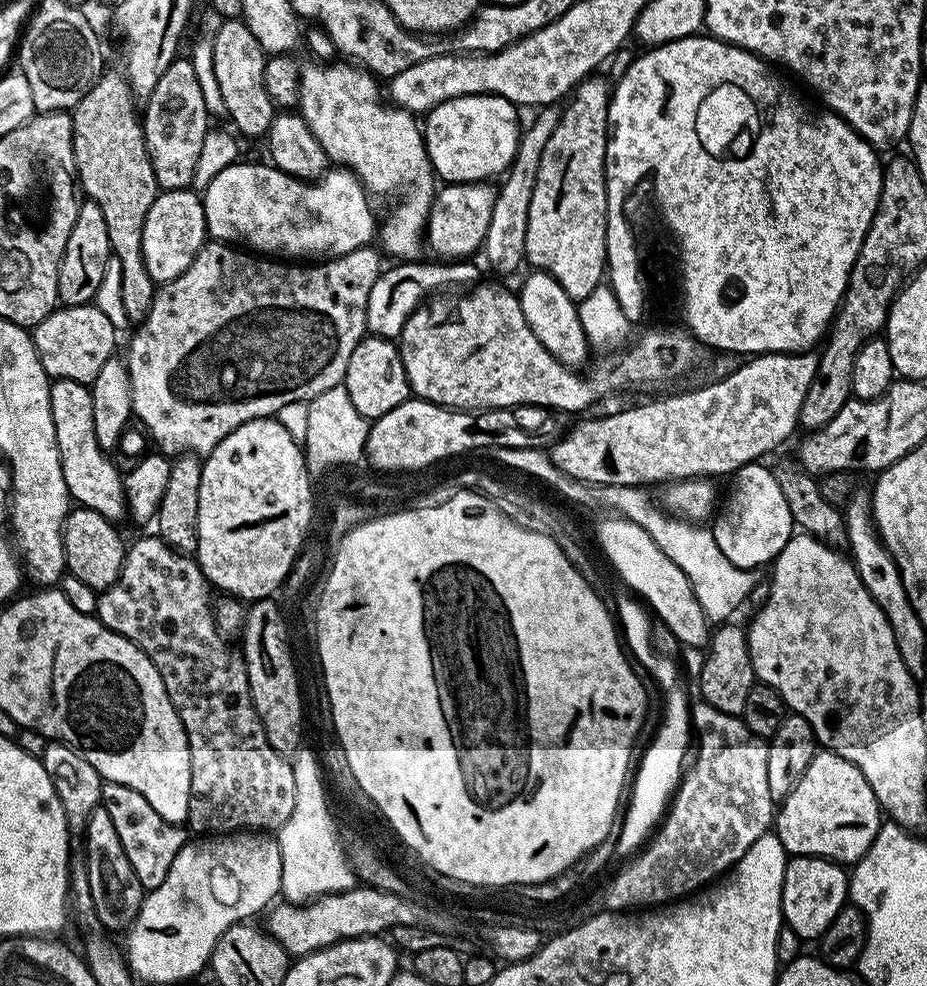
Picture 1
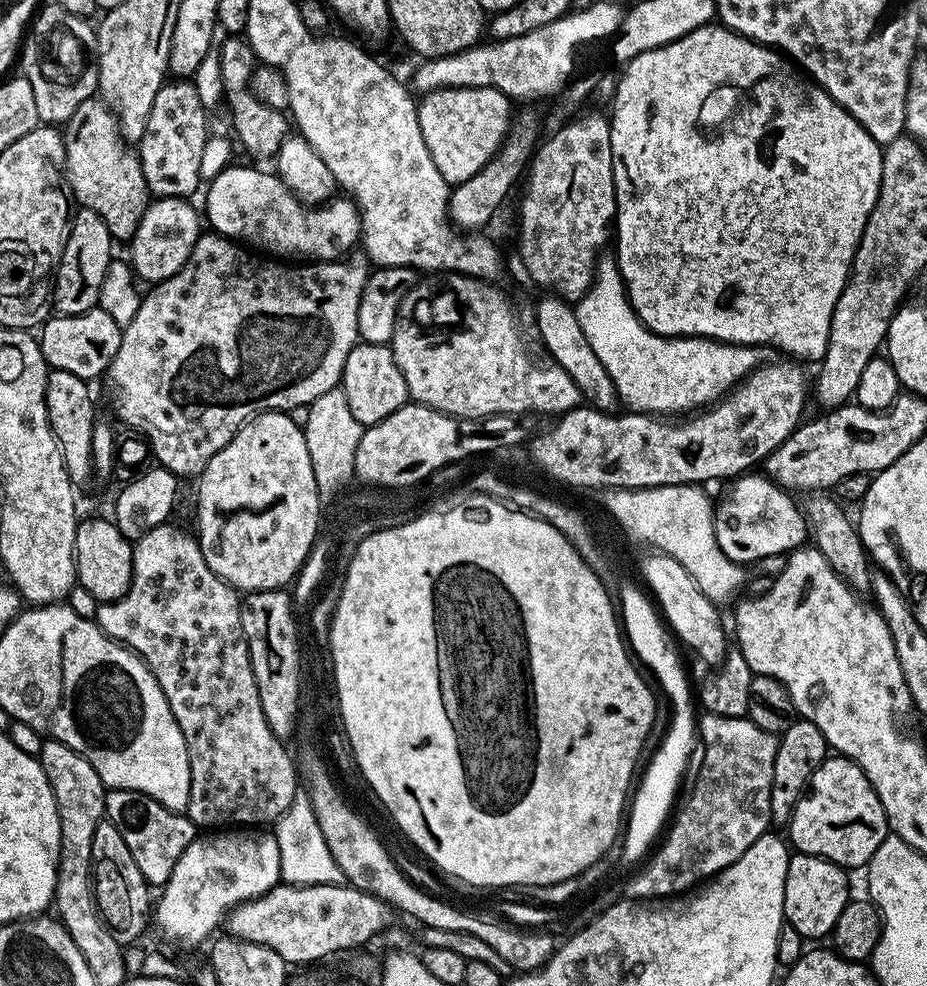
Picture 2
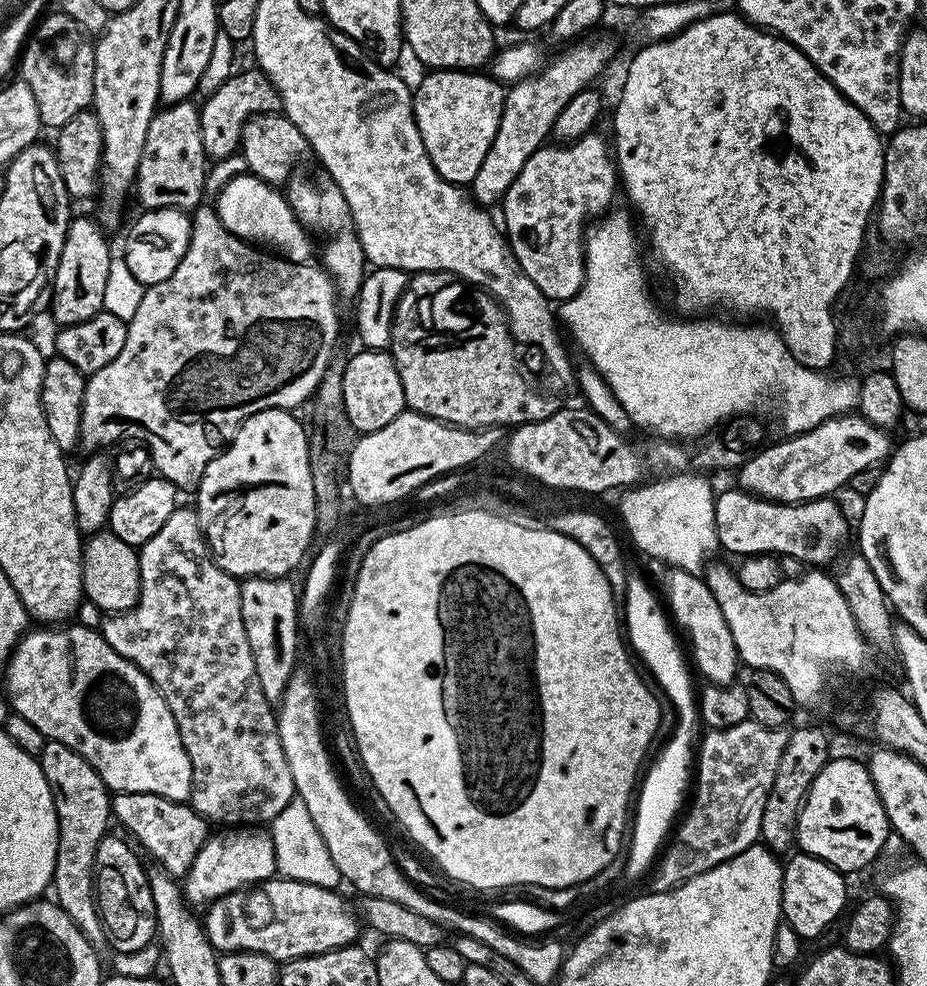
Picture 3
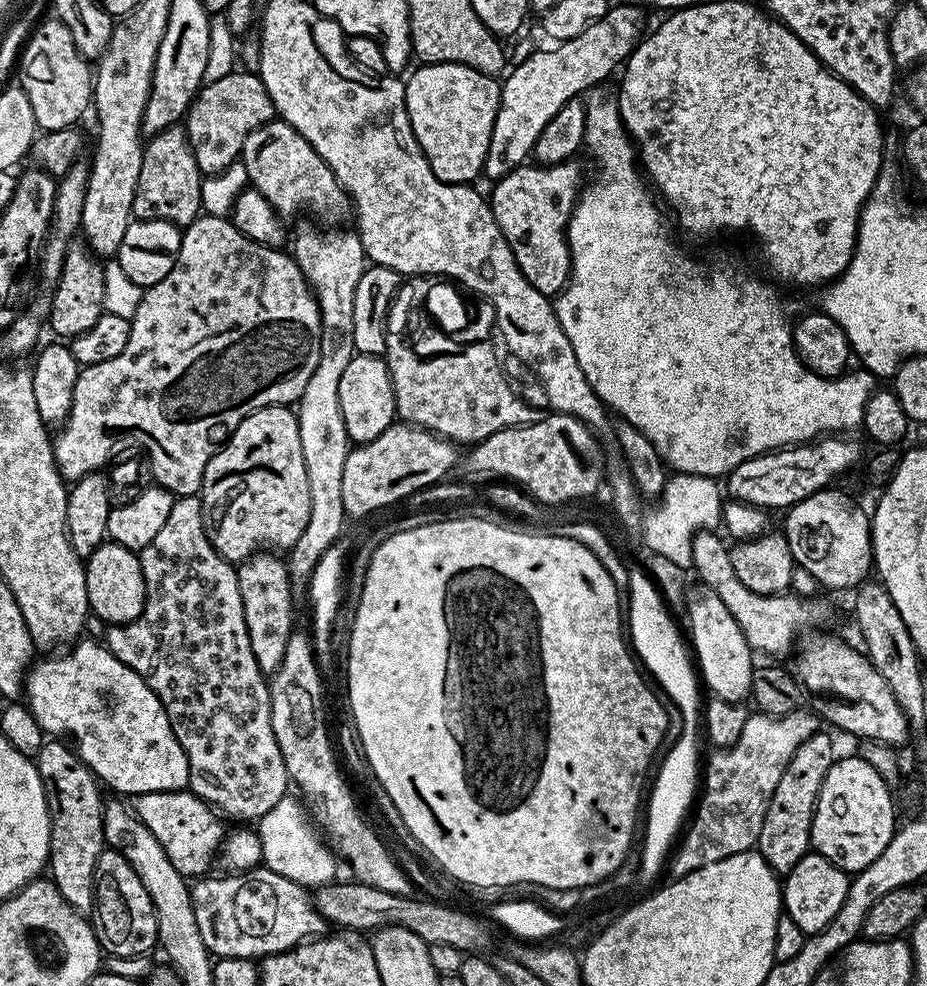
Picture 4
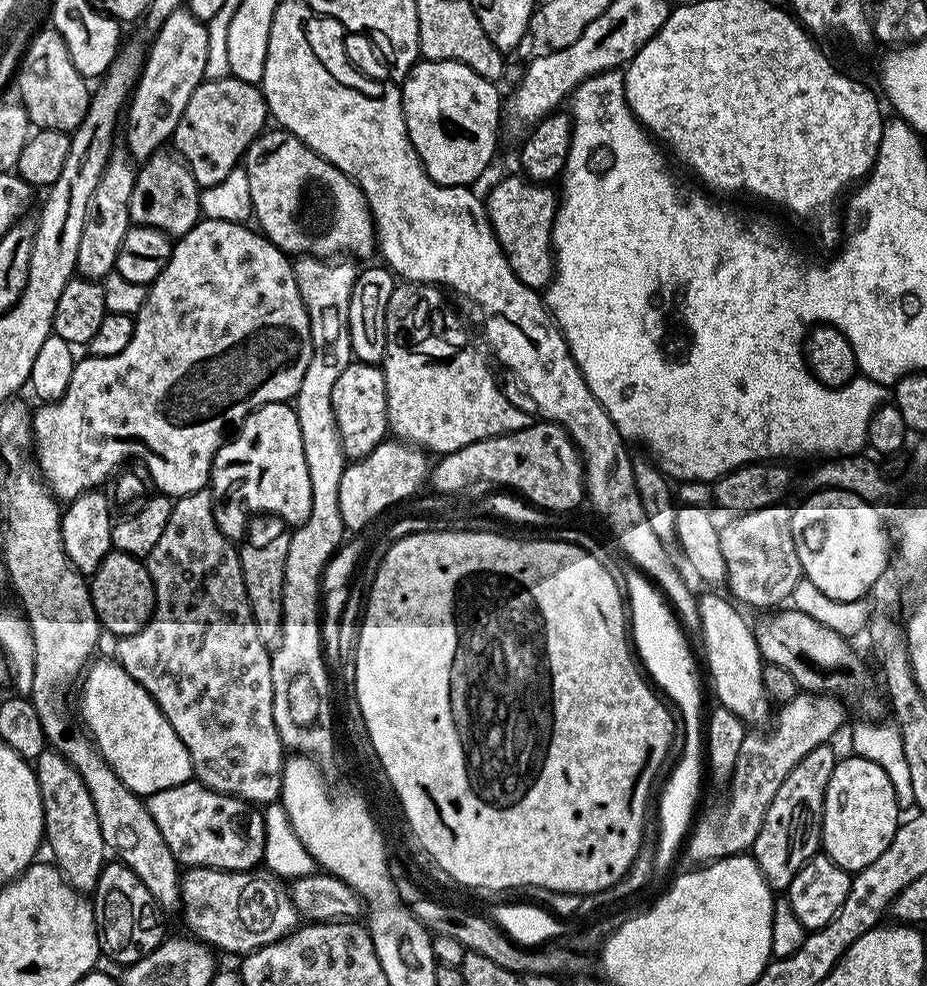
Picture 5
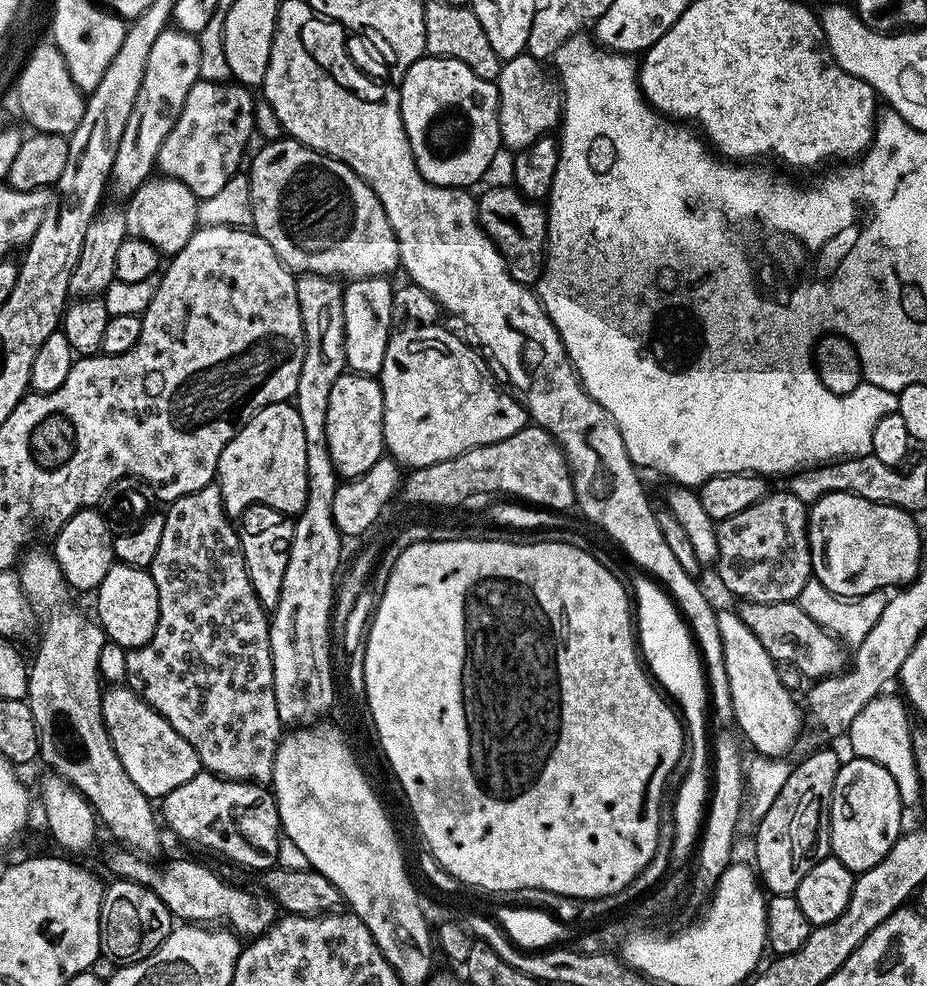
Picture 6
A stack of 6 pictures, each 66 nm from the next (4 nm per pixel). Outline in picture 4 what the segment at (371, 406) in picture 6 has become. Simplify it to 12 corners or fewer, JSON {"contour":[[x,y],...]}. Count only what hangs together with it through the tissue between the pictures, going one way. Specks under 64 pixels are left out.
{"contour":[[353,356],[338,385],[353,445],[397,414],[387,359]]}

